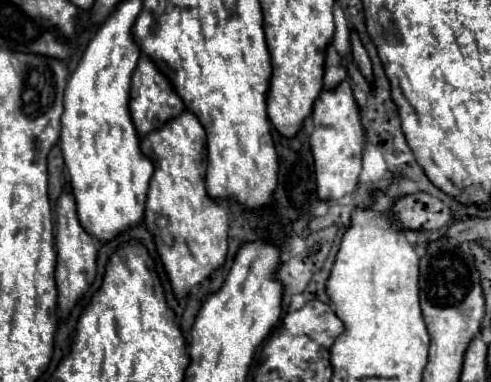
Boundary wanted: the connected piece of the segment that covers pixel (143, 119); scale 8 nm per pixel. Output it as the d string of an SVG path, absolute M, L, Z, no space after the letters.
M145 54L139 58L137 68L133 72L133 78L131 78L131 102L129 102L129 108L131 108L131 118L133 118L133 124L135 124L137 132L139 132L139 136L145 136L151 130L161 128L167 120L171 120L173 116L179 116L185 110L185 104L179 98L179 94L175 92L175 88L171 86L171 82L157 70L157 66Z

